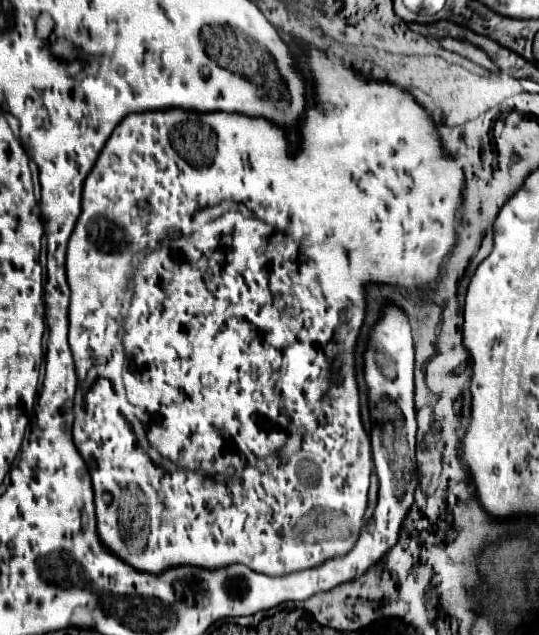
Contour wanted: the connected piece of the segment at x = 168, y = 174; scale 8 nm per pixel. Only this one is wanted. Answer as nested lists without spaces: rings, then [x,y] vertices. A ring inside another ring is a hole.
[[[310,47],[310,49],[308,49],[308,55],[306,55],[306,57],[298,57],[298,65],[300,65],[300,69],[302,69],[302,71],[304,71],[304,73],[306,73],[306,71],[308,71],[308,73],[306,73],[306,75],[308,75],[308,77],[310,77],[310,79],[312,79],[312,81],[314,81],[314,85],[316,85],[316,87],[314,87],[314,101],[312,101],[312,103],[308,103],[308,111],[306,111],[306,121],[304,121],[304,125],[302,125],[302,143],[300,143],[300,147],[298,147],[298,151],[296,151],[296,153],[294,153],[294,155],[290,155],[290,153],[288,153],[288,141],[286,141],[286,135],[284,135],[284,133],[282,133],[282,131],[280,131],[280,129],[278,129],[278,127],[276,127],[276,125],[272,125],[272,123],[270,123],[270,121],[266,121],[266,119],[252,119],[252,117],[244,117],[244,115],[236,115],[236,113],[202,113],[202,115],[196,115],[196,113],[188,113],[188,111],[182,111],[182,109],[168,109],[168,111],[156,111],[156,113],[152,113],[152,111],[148,111],[148,113],[132,113],[132,115],[128,115],[128,117],[124,117],[124,121],[122,121],[122,123],[120,123],[120,125],[118,125],[118,127],[116,127],[116,129],[114,129],[114,131],[112,131],[112,137],[110,137],[110,139],[108,139],[108,141],[106,141],[106,145],[104,145],[104,149],[102,149],[102,153],[100,153],[100,157],[98,157],[98,161],[96,161],[96,165],[94,165],[94,167],[92,167],[92,171],[90,171],[90,175],[88,175],[88,177],[86,177],[86,181],[84,181],[84,191],[82,191],[82,215],[80,215],[80,219],[78,219],[78,223],[76,223],[76,229],[74,229],[74,233],[72,233],[72,237],[70,237],[70,239],[69,239],[69,242],[68,242],[68,247],[67,247],[67,252],[66,252],[66,276],[67,276],[67,282],[68,282],[68,285],[69,285],[69,288],[70,288],[70,291],[72,291],[72,295],[70,295],[70,304],[69,304],[69,310],[68,310],[68,318],[69,318],[69,332],[68,332],[68,342],[69,342],[69,346],[70,346],[70,349],[72,349],[72,355],[74,355],[74,363],[76,363],[76,375],[78,375],[78,389],[76,389],[76,399],[74,399],[74,415],[76,415],[76,419],[74,419],[74,445],[76,445],[76,449],[78,449],[78,451],[80,451],[80,455],[82,455],[82,457],[84,457],[84,461],[86,461],[86,465],[88,465],[88,471],[90,471],[90,477],[92,477],[92,487],[94,487],[94,503],[96,503],[96,517],[98,517],[98,535],[100,535],[100,539],[102,539],[102,543],[104,543],[104,545],[106,545],[106,547],[108,547],[108,549],[110,549],[110,551],[114,551],[114,553],[116,553],[116,555],[118,555],[118,557],[122,557],[122,559],[124,559],[124,561],[128,561],[128,565],[132,565],[132,567],[134,567],[134,569],[138,569],[138,571],[148,571],[148,573],[162,573],[162,569],[168,569],[168,567],[174,567],[174,565],[194,565],[194,567],[206,567],[206,569],[218,569],[218,567],[224,567],[224,565],[232,565],[232,563],[242,563],[242,565],[246,565],[246,567],[252,567],[252,571],[260,571],[260,573],[266,573],[266,575],[288,575],[288,573],[294,573],[294,571],[302,571],[302,569],[308,569],[308,567],[316,567],[316,565],[320,565],[320,563],[324,563],[324,561],[326,561],[326,559],[332,559],[332,557],[336,557],[336,555],[344,555],[344,553],[348,553],[348,551],[350,551],[350,549],[352,549],[352,547],[354,547],[354,543],[356,543],[356,539],[358,539],[358,533],[360,533],[360,527],[362,527],[362,523],[364,523],[364,521],[362,521],[362,519],[364,519],[364,511],[366,511],[366,501],[368,501],[368,485],[370,485],[370,473],[372,473],[372,455],[370,455],[370,437],[368,437],[368,433],[366,433],[366,429],[364,429],[364,425],[362,425],[362,421],[360,421],[360,403],[358,403],[358,387],[356,387],[356,377],[354,377],[354,349],[355,349],[355,345],[356,345],[356,343],[357,343],[357,339],[358,339],[358,336],[359,336],[359,334],[360,334],[360,331],[361,331],[361,328],[362,328],[362,326],[363,326],[363,323],[364,323],[364,309],[366,309],[366,306],[367,306],[367,302],[366,302],[366,296],[365,296],[365,287],[366,287],[366,283],[372,283],[372,281],[374,281],[374,283],[388,283],[388,285],[396,285],[396,287],[402,287],[402,289],[418,289],[418,287],[424,287],[424,285],[426,285],[426,283],[434,283],[434,281],[436,281],[436,279],[438,279],[438,277],[440,277],[440,265],[442,265],[442,261],[444,261],[444,259],[446,259],[446,257],[448,257],[448,253],[450,253],[450,249],[452,249],[452,247],[454,247],[454,243],[456,243],[456,229],[454,229],[454,227],[456,227],[456,215],[458,215],[458,209],[460,209],[460,203],[462,203],[462,179],[464,179],[464,175],[462,175],[462,167],[460,167],[460,163],[458,163],[458,159],[454,159],[454,157],[444,157],[444,153],[442,153],[442,147],[440,147],[440,137],[438,137],[438,133],[436,133],[436,127],[434,127],[434,123],[432,123],[432,119],[430,119],[430,115],[428,115],[428,113],[426,113],[426,111],[424,111],[424,109],[422,109],[422,107],[420,107],[420,105],[418,105],[418,103],[416,103],[416,101],[414,101],[414,99],[412,99],[412,97],[410,97],[410,95],[408,95],[408,93],[406,93],[406,91],[404,91],[404,89],[402,89],[402,87],[398,87],[398,85],[392,85],[392,83],[382,83],[382,81],[370,81],[370,79],[364,79],[364,77],[362,77],[362,75],[358,75],[358,73],[356,73],[356,71],[354,71],[354,69],[352,69],[352,67],[350,67],[350,65],[346,65],[346,63],[342,63],[342,61],[340,61],[340,59],[330,59],[330,57],[326,57],[326,53],[322,53],[322,51],[318,51],[318,49],[316,49],[316,47]],[[206,209],[214,209],[214,213],[216,213],[216,215],[220,215],[220,217],[218,217],[218,221],[214,221],[214,219],[212,219],[212,221],[206,221],[206,223],[196,223],[196,219],[194,219],[194,217],[196,217],[196,215],[198,215],[198,213],[202,213],[202,211],[206,211]],[[340,323],[344,323],[344,325],[346,325],[346,329],[348,329],[348,337],[346,337],[346,341],[344,341],[344,347],[342,347],[342,351],[340,351],[340,353],[338,353],[338,357],[336,357],[336,359],[338,359],[338,361],[340,361],[340,365],[338,365],[338,369],[334,369],[334,367],[336,367],[336,363],[334,363],[334,357],[332,357],[332,359],[330,359],[330,357],[326,357],[326,353],[324,353],[324,347],[326,347],[326,343],[330,343],[330,341],[332,341],[332,335],[334,335],[334,329],[336,329],[336,327],[338,327],[338,325],[340,325]],[[100,365],[104,365],[104,366],[105,366],[105,371],[98,371],[98,369],[96,369],[96,367],[100,367]],[[308,401],[310,401],[310,407],[308,407],[308,409],[312,409],[312,413],[316,413],[316,419],[318,419],[318,427],[316,427],[316,429],[310,429],[310,439],[308,439],[308,433],[306,433],[306,435],[304,435],[304,439],[302,439],[302,449],[300,449],[300,451],[298,451],[298,455],[294,455],[294,459],[266,459],[266,457],[268,457],[268,455],[274,455],[274,453],[278,453],[278,449],[280,449],[280,447],[282,447],[282,445],[284,445],[284,439],[286,439],[286,429],[288,429],[288,427],[286,427],[286,425],[288,425],[288,423],[290,423],[290,415],[292,415],[292,413],[294,413],[294,409],[298,409],[298,407],[300,407],[300,405],[308,405]],[[156,453],[160,453],[160,455],[162,455],[162,457],[166,457],[166,459],[168,459],[168,461],[172,461],[172,463],[176,463],[176,465],[178,465],[178,467],[184,467],[184,469],[190,469],[190,471],[196,471],[196,469],[198,469],[198,471],[204,471],[204,473],[206,473],[206,475],[208,475],[208,477],[170,477],[170,473],[168,473],[168,471],[166,471],[166,469],[164,469],[164,467],[160,467],[160,465],[156,465],[156,463],[154,463],[154,461],[152,461],[152,457],[158,457],[158,455],[156,455]],[[250,465],[254,465],[254,467],[252,467],[252,475],[246,475],[246,473],[244,473],[244,471],[246,471],[246,467],[250,467]],[[234,467],[236,467],[236,471],[235,471],[235,472],[234,472],[234,475],[238,475],[238,469],[242,469],[242,475],[240,475],[240,477],[222,477],[222,475],[224,475],[224,473],[232,473],[232,471],[234,471]],[[138,487],[140,487],[140,491],[142,491],[142,497],[140,497],[140,499],[134,499],[134,497],[132,497],[132,495],[138,495]]]

